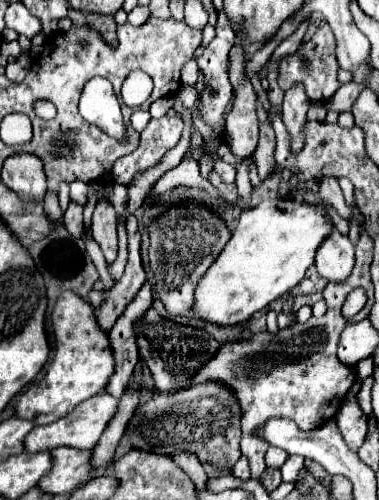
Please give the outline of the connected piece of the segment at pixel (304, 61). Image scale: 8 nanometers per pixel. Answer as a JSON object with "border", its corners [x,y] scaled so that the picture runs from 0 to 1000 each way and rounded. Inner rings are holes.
{"border":[[[868,48],[842,52],[836,64],[826,68],[826,76],[810,88],[799,88],[789,100],[741,120],[736,156],[731,156],[741,180],[763,180],[778,168],[799,168],[805,188],[821,204],[863,204],[889,184],[889,176],[900,172],[889,164],[894,124],[884,120],[884,72],[873,64],[873,52]],[[789,100],[794,100],[794,108],[789,108]]]}

